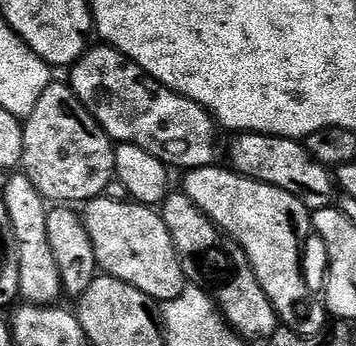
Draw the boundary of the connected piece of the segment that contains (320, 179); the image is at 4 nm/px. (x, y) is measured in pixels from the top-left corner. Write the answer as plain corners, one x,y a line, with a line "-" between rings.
238,133
231,139
234,140
230,143
229,166
237,175
255,179
264,185
276,185
276,189
292,193
311,213
335,202
336,179
331,168
317,163
299,140
253,133

